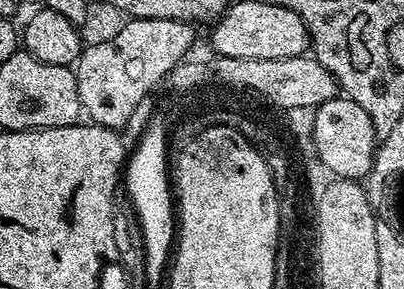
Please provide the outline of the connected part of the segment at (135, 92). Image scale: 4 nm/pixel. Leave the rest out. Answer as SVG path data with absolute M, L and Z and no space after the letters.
M135 17L125 22L111 37L98 41L95 45L87 44L73 66L76 75L76 87L80 91L80 103L85 116L93 124L103 125L109 129L125 130L130 116L138 109L138 104L157 87L165 82L174 68L187 56L186 52L194 45L195 26L188 21L172 19L148 19Z

